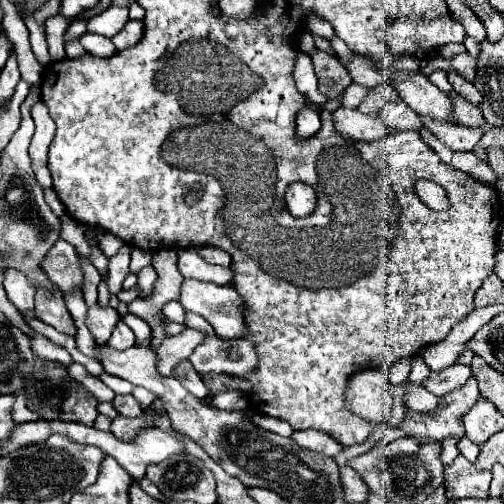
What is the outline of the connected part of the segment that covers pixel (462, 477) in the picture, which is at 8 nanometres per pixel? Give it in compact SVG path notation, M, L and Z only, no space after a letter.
M458 456L454 460L454 466L450 466L450 470L446 470L444 474L444 486L452 498L488 498L492 474L476 470L474 464L464 456Z

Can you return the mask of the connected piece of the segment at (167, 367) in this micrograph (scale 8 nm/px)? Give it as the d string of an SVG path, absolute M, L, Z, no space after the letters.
M186 328L182 334L166 338L156 354L158 372L162 376L172 376L174 366L182 360L188 360L190 354L194 352L194 348L204 342L204 338L206 338L206 334L200 330L194 330L194 328Z

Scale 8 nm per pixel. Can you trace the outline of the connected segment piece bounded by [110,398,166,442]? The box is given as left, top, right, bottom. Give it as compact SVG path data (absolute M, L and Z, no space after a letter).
M156 398L148 410L144 410L142 416L136 416L136 418L124 418L124 416L118 416L112 420L112 426L110 426L110 432L122 440L122 442L130 442L134 440L142 430L148 430L154 424L156 416L164 416L166 410L164 410L164 404L160 398Z

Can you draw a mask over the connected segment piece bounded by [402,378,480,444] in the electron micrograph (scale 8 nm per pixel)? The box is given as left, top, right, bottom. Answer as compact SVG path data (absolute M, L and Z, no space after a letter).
M470 378L462 388L442 396L442 406L438 406L434 414L418 414L408 410L402 428L410 430L418 442L442 444L446 438L462 438L462 416L478 402L478 398L478 380Z

